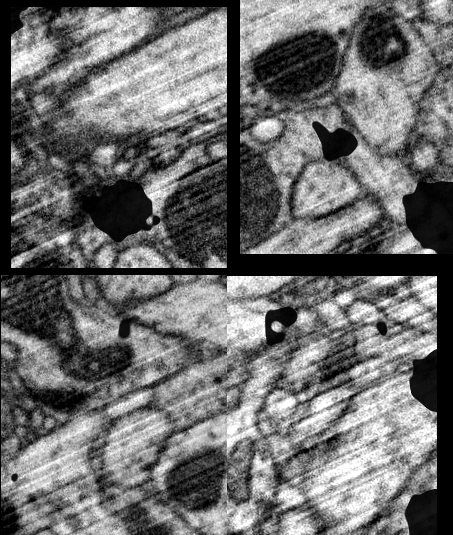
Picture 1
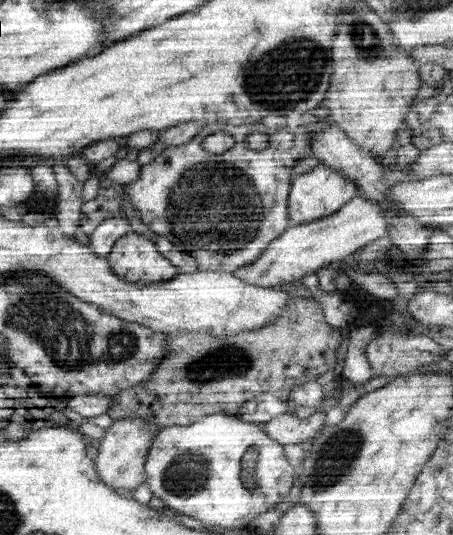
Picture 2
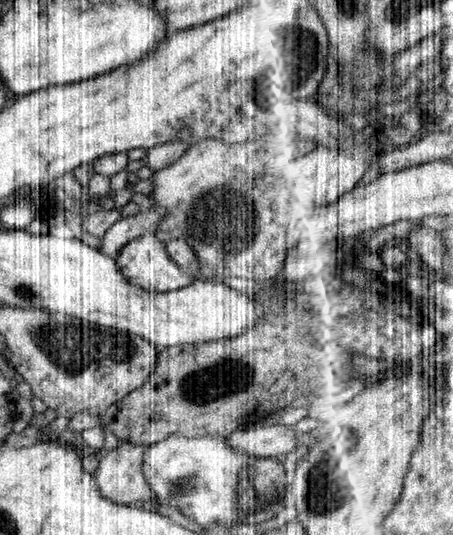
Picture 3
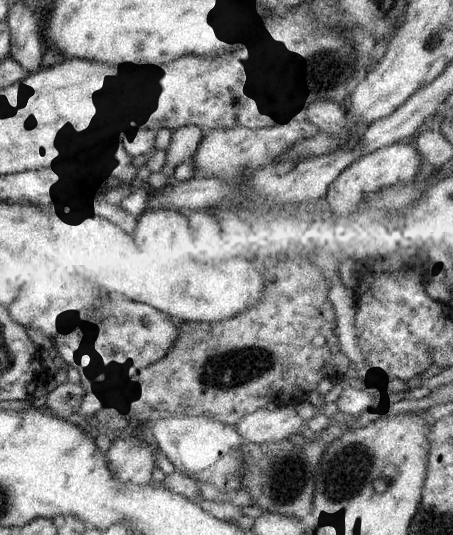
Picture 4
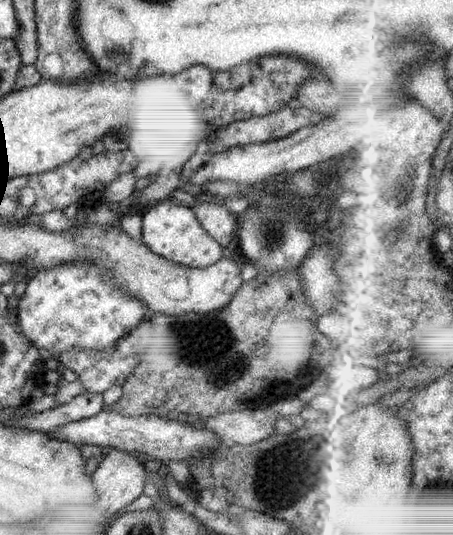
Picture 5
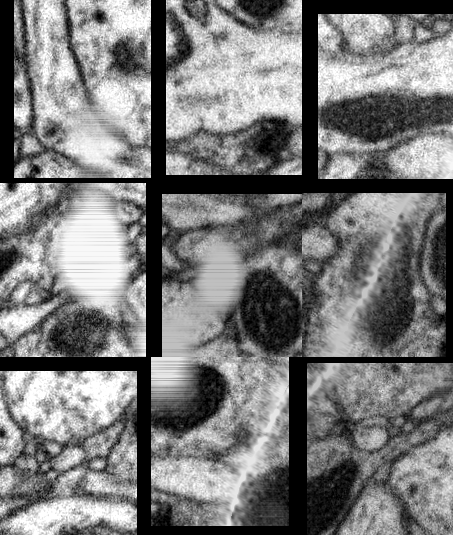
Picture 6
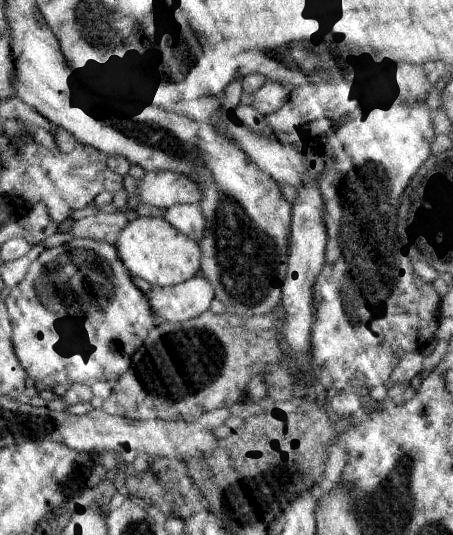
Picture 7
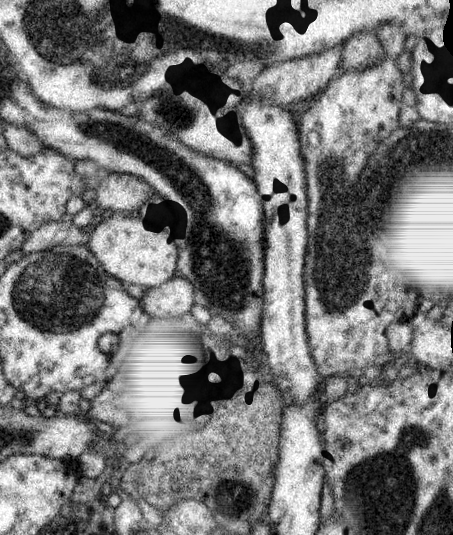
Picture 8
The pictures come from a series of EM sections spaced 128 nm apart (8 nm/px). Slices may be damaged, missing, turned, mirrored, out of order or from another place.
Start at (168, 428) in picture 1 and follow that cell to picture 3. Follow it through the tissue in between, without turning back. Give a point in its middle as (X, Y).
(120, 476)

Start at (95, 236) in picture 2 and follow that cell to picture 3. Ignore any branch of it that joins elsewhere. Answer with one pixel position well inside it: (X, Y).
(125, 230)

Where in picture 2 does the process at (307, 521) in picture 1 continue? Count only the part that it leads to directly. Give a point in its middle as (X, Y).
(299, 528)

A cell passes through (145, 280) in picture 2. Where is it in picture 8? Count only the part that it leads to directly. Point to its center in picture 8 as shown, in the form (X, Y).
(128, 248)

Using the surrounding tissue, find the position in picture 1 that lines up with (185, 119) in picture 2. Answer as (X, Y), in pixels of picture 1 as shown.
(196, 126)

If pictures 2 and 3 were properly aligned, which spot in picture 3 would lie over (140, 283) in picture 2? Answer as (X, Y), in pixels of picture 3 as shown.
(143, 293)

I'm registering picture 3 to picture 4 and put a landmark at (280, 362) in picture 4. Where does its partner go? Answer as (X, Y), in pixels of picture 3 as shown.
(254, 378)

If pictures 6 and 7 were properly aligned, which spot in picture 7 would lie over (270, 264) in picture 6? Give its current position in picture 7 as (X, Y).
(243, 201)

